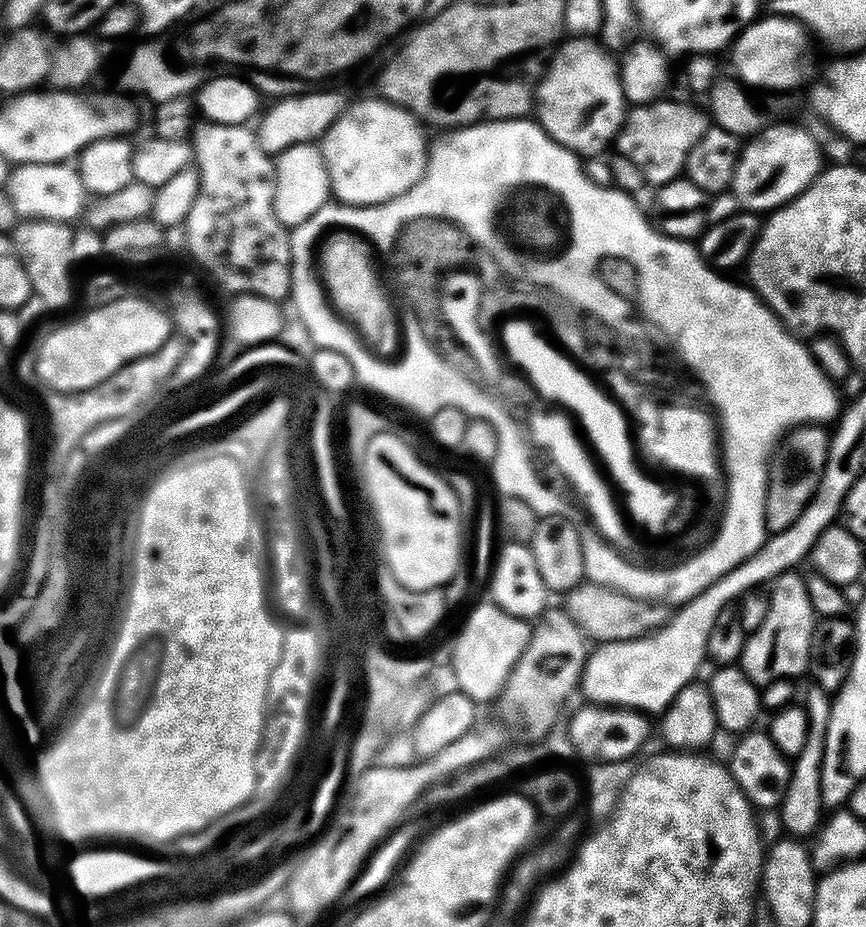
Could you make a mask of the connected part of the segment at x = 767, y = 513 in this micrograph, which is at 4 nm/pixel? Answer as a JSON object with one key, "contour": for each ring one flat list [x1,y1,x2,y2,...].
{"contour":[[800,424,793,428,789,436,787,433,779,441,766,468,768,493,764,499,764,526,769,533,786,530,790,522,794,522,794,518,802,514,802,510,811,502,812,496,818,490,818,482,826,466,829,429,818,424]]}

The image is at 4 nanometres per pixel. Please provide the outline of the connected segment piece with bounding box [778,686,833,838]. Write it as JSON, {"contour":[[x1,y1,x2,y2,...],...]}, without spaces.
{"contour":[[815,686,809,688,809,692,805,694,804,701,802,701,802,707,805,714,808,715,808,739,811,742,800,751,799,756,795,757,792,764,792,777,788,783,784,801,778,809,780,820,784,823,785,830,788,831,785,833,792,838,805,838,804,836,808,835,811,837,822,823,820,772,824,756,823,738,827,734,833,701,830,699,829,693,823,692,820,688]]}

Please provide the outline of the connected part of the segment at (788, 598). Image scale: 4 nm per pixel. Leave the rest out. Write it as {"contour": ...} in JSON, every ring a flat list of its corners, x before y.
{"contour":[[790,571,776,577,768,592,766,618,762,618,762,626,758,626,753,632,747,633,744,648,740,652,739,667,743,668,744,673,757,686,763,686,775,680,797,678,796,676,805,675,808,672,812,629,816,627,818,620,812,611,812,603,808,597,808,586,805,577,796,575,795,571]]}

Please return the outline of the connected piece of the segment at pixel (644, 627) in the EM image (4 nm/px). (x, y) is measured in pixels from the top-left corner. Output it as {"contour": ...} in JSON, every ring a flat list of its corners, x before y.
{"contour":[[582,582,577,588,571,588,566,593,566,600,568,600,566,610,570,614,570,618,574,618,574,622,589,641,596,640,592,642,599,642,600,644,626,642,627,640,637,640,643,636,649,636,651,632,657,632,663,624,668,623,674,615,673,609,667,603,643,600,640,596,622,594,613,588,591,582]]}

